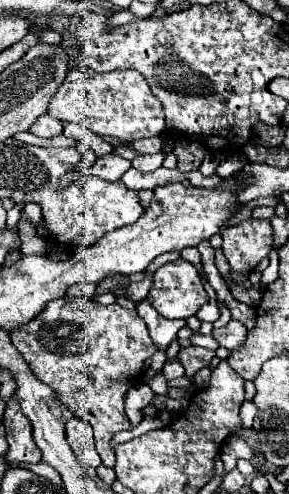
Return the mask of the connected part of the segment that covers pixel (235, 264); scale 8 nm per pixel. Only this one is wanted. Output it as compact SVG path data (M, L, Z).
M247 219L237 225L229 225L221 233L223 255L231 265L231 271L249 275L263 257L273 249L273 229L267 219Z

